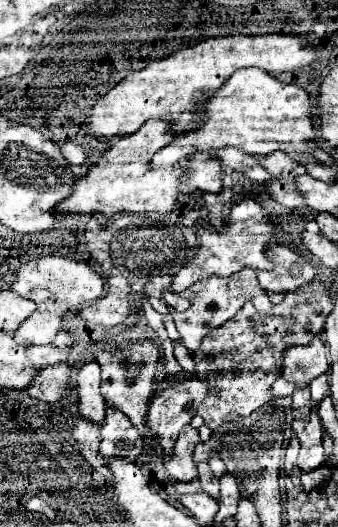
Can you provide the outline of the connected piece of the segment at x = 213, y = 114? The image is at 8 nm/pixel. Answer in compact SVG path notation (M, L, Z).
M255 67L237 69L217 97L205 103L205 115L205 125L189 131L189 135L181 135L181 139L173 139L169 147L161 149L153 157L153 167L177 165L197 151L215 151L223 147L239 147L247 153L263 157L279 149L295 155L311 155L311 149L305 143L319 141L313 127L309 93L301 87L281 83Z

